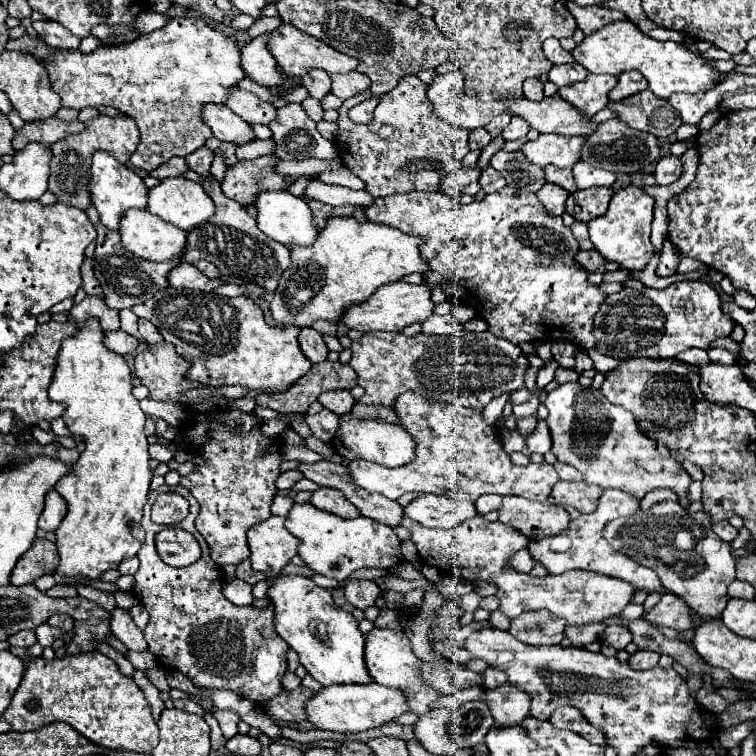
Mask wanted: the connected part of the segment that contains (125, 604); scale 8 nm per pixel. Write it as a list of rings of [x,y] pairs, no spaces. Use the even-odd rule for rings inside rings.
[[[117,591],[115,599],[117,599],[117,607],[125,609],[125,611],[129,611],[133,605],[139,603],[139,599],[135,599],[135,595],[131,591]]]

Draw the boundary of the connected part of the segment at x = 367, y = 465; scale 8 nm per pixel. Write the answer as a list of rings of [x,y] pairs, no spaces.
[[[405,391],[395,399],[393,411],[415,441],[415,459],[393,469],[373,461],[349,461],[353,481],[369,493],[381,493],[391,501],[407,491],[447,495],[467,501],[477,501],[485,493],[495,493],[519,495],[545,503],[553,485],[559,481],[549,463],[529,463],[527,467],[511,463],[509,455],[503,451],[497,429],[485,423],[481,409],[463,407],[461,403],[439,403],[415,391]]]

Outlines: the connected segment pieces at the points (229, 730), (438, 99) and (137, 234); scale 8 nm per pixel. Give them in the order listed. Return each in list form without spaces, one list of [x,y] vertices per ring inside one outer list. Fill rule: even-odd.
[[[219,709],[219,711],[215,711],[213,715],[215,715],[215,719],[219,721],[225,739],[231,739],[233,735],[237,735],[237,723],[239,723],[241,719],[239,719],[239,715],[237,715],[235,711],[221,711],[221,709]]]
[[[459,69],[447,71],[445,75],[437,75],[427,91],[435,113],[469,131],[477,127],[485,127],[493,117],[507,111],[507,107],[499,101],[495,103],[479,103],[465,95],[463,91],[463,73]]]
[[[129,209],[119,223],[121,245],[149,261],[167,261],[183,255],[185,231],[155,217],[147,209]]]

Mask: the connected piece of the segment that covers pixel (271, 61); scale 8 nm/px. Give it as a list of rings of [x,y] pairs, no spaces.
[[[263,33],[255,39],[251,39],[241,51],[241,63],[243,69],[247,71],[249,79],[263,85],[263,87],[277,87],[281,83],[281,73],[277,67],[275,57],[269,53],[267,43],[269,43],[269,33]]]

